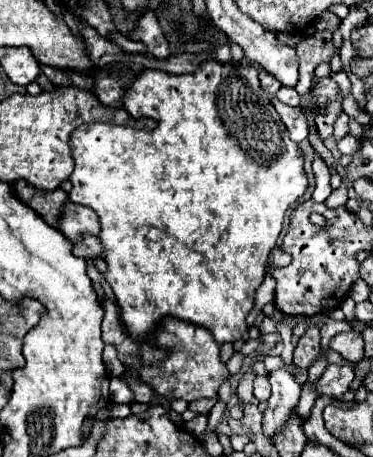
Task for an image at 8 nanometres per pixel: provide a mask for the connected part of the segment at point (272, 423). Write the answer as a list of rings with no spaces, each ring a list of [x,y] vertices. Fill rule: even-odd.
[[[285,368],[271,370],[269,384],[271,384],[271,396],[267,400],[267,410],[263,416],[263,430],[265,436],[273,438],[273,434],[285,426],[291,408],[297,406],[301,386]]]

